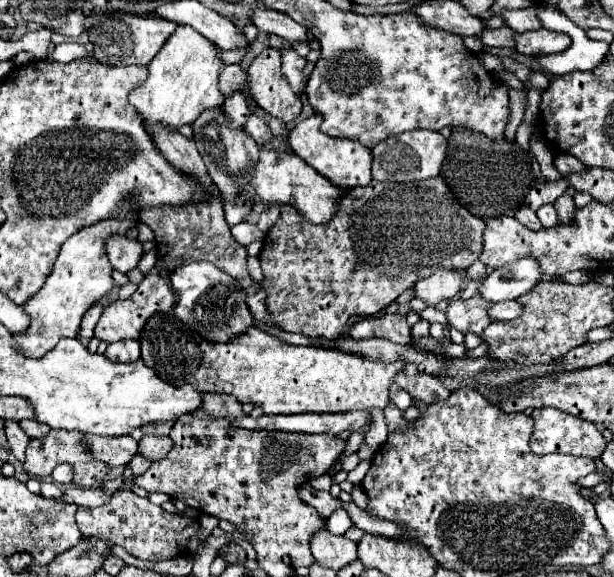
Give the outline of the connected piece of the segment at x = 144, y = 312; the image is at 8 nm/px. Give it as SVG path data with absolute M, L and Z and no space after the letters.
M152 268L144 280L138 284L138 290L134 292L132 298L128 300L116 300L112 304L108 304L94 328L94 338L102 340L102 342L116 342L116 340L124 340L124 338L138 338L140 330L144 326L144 322L154 314L154 312L168 312L176 302L176 294L174 290L168 286L168 282L160 276L160 268Z

